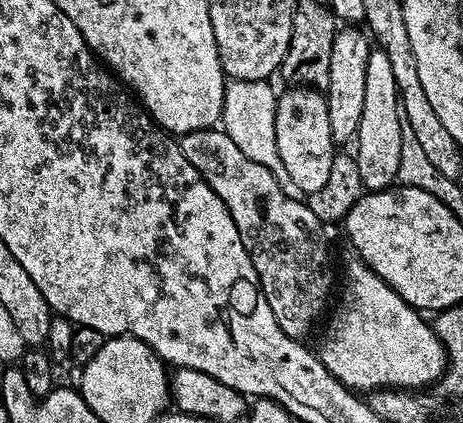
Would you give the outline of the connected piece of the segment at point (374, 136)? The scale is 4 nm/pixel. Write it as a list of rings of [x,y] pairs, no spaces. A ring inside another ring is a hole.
[[[378,46],[372,47],[371,53],[368,54],[368,66],[365,68],[365,104],[362,107],[360,126],[355,132],[353,139],[353,155],[357,164],[357,174],[361,176],[361,182],[367,192],[381,192],[384,188],[390,188],[397,180],[397,166],[401,164],[401,109],[399,106],[399,91],[397,90],[397,82],[393,82],[393,69],[390,66],[389,58],[385,55],[385,50],[381,50]]]

